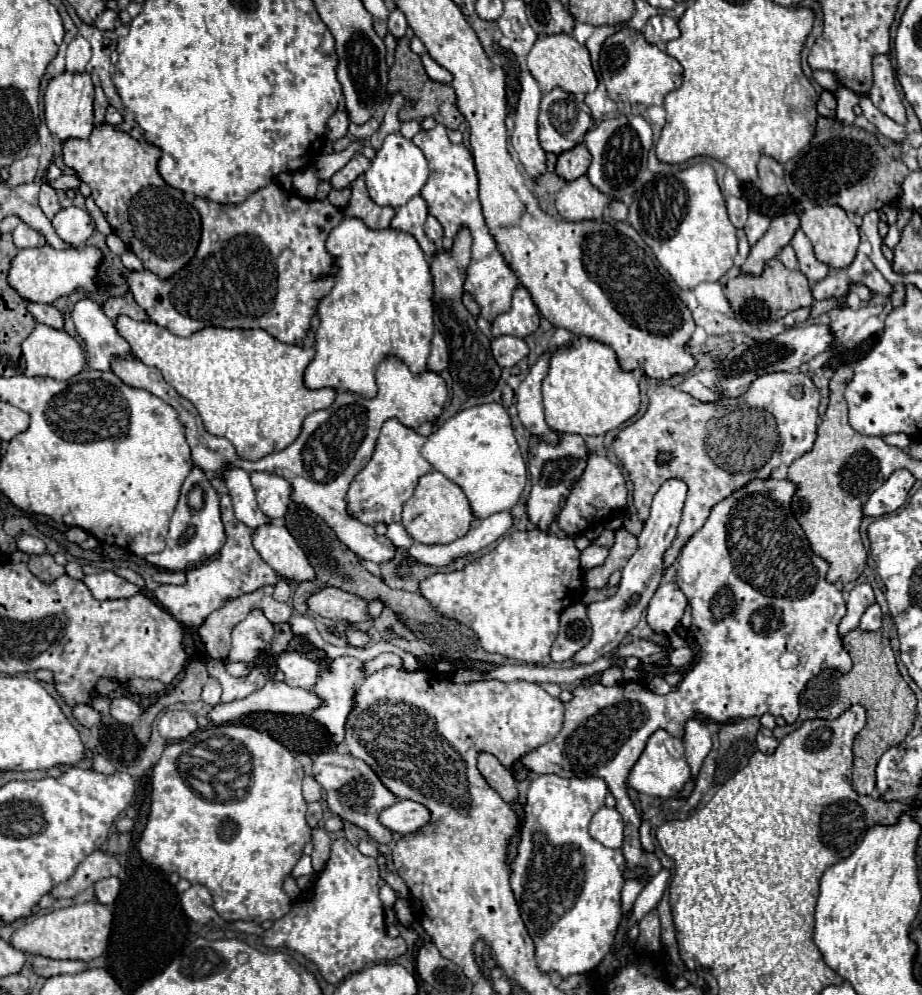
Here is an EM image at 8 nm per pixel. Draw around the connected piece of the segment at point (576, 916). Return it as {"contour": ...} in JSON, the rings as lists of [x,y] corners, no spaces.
{"contour":[[[546,774],[530,782],[526,798],[526,826],[522,826],[520,832],[520,846],[512,862],[510,884],[520,906],[522,920],[536,944],[540,970],[558,972],[562,978],[594,970],[608,954],[622,918],[620,892],[626,882],[626,858],[618,858],[622,850],[606,848],[592,836],[588,838],[588,822],[592,814],[604,806],[606,794],[608,788],[602,778],[560,778]]]}

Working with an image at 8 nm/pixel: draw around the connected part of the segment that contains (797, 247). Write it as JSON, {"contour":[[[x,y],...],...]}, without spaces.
{"contour":[[[798,230],[794,234],[794,238],[792,238],[790,244],[792,244],[794,252],[796,252],[800,272],[810,280],[810,284],[814,284],[814,282],[818,282],[818,280],[822,280],[822,278],[828,276],[830,268],[826,264],[822,264],[822,262],[816,260],[812,244],[810,244],[810,240],[806,238],[806,234],[802,230]]]}

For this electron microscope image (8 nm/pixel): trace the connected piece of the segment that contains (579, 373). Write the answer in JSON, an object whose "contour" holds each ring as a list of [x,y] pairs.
{"contour":[[[578,338],[574,344],[552,352],[548,374],[542,380],[542,396],[548,426],[578,436],[602,436],[632,418],[640,408],[634,374],[620,370],[614,350],[592,338]]]}

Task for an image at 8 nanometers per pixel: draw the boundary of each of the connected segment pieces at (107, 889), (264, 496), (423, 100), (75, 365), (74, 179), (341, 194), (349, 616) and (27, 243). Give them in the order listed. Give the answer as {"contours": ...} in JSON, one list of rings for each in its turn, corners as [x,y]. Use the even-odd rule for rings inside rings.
{"contours":[[[[104,878],[104,880],[98,880],[94,884],[94,894],[96,894],[96,900],[100,904],[112,904],[118,896],[118,890],[120,890],[120,880],[118,878]]],[[[252,472],[250,478],[256,490],[260,510],[272,520],[284,518],[290,504],[290,492],[292,492],[290,484],[284,478],[266,472]]],[[[402,38],[398,42],[398,48],[396,48],[396,62],[390,70],[390,82],[388,82],[388,92],[396,92],[400,90],[406,98],[406,104],[402,106],[400,110],[400,120],[406,122],[406,120],[422,120],[426,116],[432,116],[438,124],[444,124],[448,130],[458,130],[460,124],[464,122],[464,116],[460,114],[458,106],[456,106],[456,94],[454,94],[454,88],[450,84],[440,84],[440,82],[434,82],[426,76],[424,72],[424,66],[420,62],[420,56],[414,54],[408,46],[408,40]]],[[[36,324],[32,334],[22,342],[26,358],[26,376],[50,376],[68,380],[84,368],[84,352],[80,344],[64,330]]],[[[60,176],[58,180],[50,182],[50,186],[54,190],[68,190],[68,188],[78,188],[80,180],[78,180],[78,176]]],[[[346,188],[346,190],[330,190],[328,200],[330,200],[336,208],[346,208],[346,204],[348,204],[348,200],[350,200],[350,188]]],[[[324,588],[308,598],[308,608],[312,614],[330,620],[348,620],[354,624],[370,620],[366,606],[366,600],[362,600],[360,596],[342,592],[338,588]]],[[[20,222],[12,234],[14,234],[16,248],[38,248],[38,246],[46,244],[42,234],[38,234],[36,230],[28,228],[24,222]]]]}

